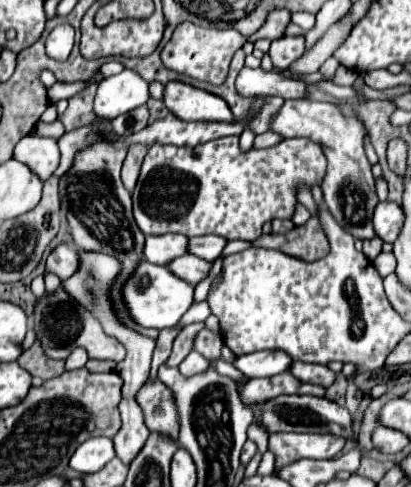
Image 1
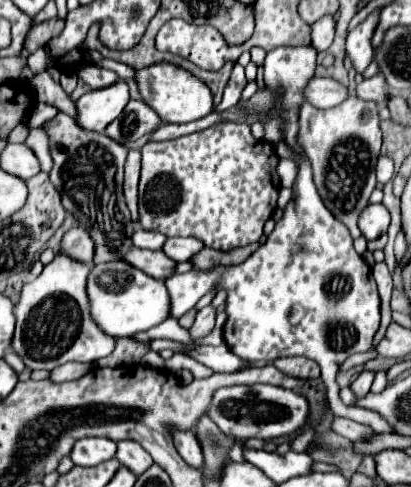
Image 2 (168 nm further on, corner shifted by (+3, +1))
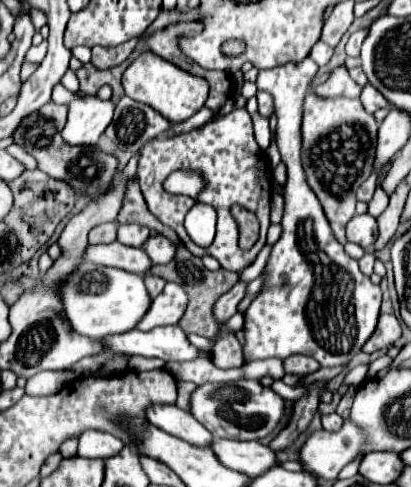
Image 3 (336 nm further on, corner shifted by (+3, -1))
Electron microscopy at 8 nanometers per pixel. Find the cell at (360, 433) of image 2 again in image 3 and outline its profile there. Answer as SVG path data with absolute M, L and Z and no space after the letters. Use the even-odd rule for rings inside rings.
M329 414L329 416L321 416L321 422L323 422L323 428L327 432L335 432L339 430L339 426L343 426L343 418L339 414Z

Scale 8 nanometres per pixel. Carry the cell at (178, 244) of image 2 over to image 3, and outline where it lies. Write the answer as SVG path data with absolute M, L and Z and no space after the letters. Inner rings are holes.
M161 234L151 236L143 248L155 264L167 264L175 260L175 254L177 254L177 246L167 236L161 236Z

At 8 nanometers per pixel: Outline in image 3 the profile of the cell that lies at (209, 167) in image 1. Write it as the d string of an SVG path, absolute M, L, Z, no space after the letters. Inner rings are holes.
M237 108L231 114L227 114L225 118L209 122L199 130L191 130L187 134L179 134L173 138L155 138L155 140L147 142L143 146L143 150L139 150L139 154L141 154L139 184L141 184L141 192L145 196L145 202L151 210L151 214L159 222L163 222L171 230L175 230L191 254L195 254L195 256L211 254L219 260L221 268L231 270L231 272L241 272L257 258L257 254L265 246L265 236L267 236L267 228L269 228L269 210L271 210L271 196L273 196L271 178L273 176L271 176L271 166L267 162L265 152L255 142L253 122L245 108ZM175 170L199 170L203 174L205 186L203 186L201 194L197 196L197 200L211 204L217 210L217 234L215 234L215 240L211 242L211 246L207 246L207 248L197 246L189 238L189 234L185 232L185 226L183 226L183 218L195 200L187 198L183 194L167 194L163 190L163 178L167 178L167 174L171 174ZM233 204L247 208L259 220L261 234L259 234L259 240L255 242L255 246L249 250L241 250L237 244L239 232L237 232L237 224L229 212Z

